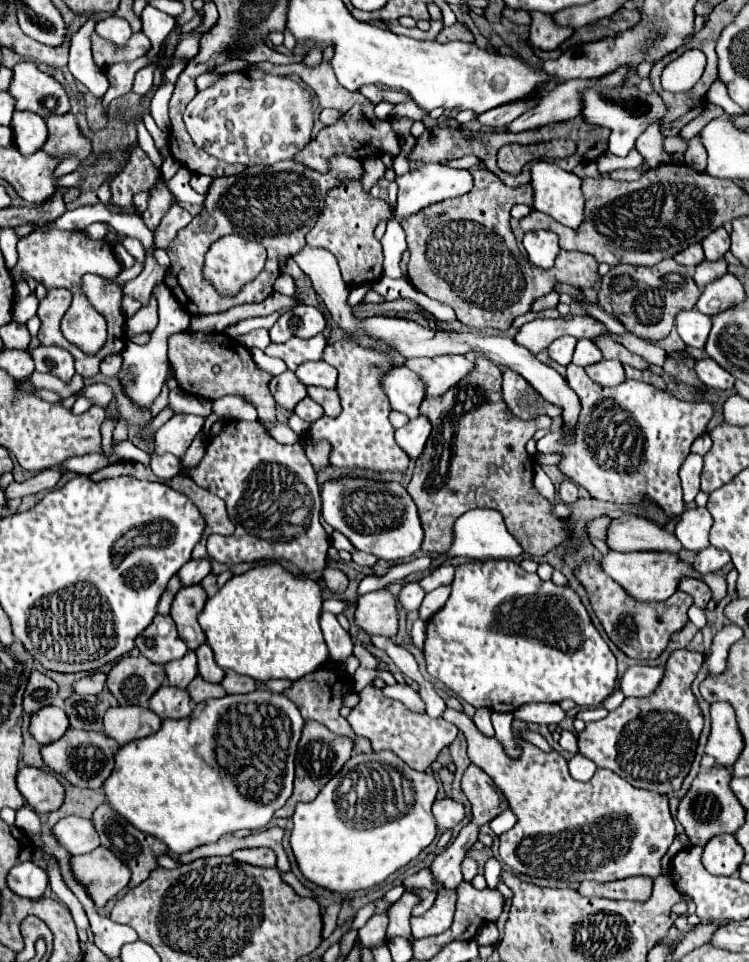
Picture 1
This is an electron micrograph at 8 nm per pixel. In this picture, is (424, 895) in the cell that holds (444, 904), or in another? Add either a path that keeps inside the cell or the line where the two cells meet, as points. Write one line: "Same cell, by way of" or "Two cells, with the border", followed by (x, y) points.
Two cells, with the border (412, 917), (419, 917), (427, 912), (435, 903), (436, 893)

